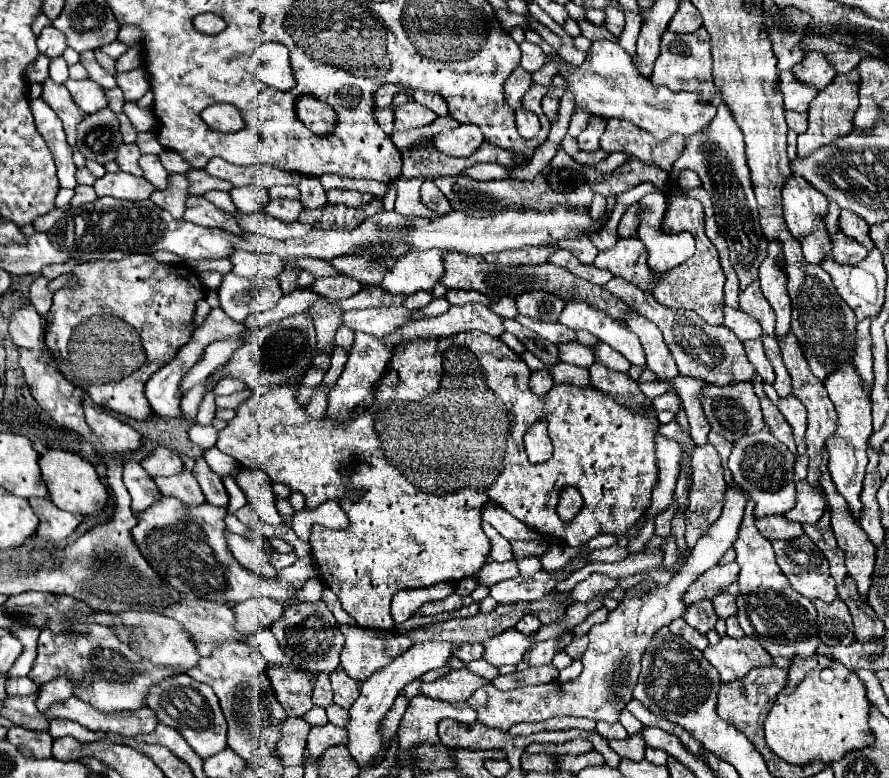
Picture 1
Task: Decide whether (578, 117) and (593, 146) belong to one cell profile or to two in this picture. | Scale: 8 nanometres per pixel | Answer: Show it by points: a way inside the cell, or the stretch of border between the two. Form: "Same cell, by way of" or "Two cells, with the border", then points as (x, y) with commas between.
Two cells, with the border (577, 139), (577, 136), (579, 136), (579, 134), (586, 128), (588, 121), (591, 121), (592, 117), (595, 116)

